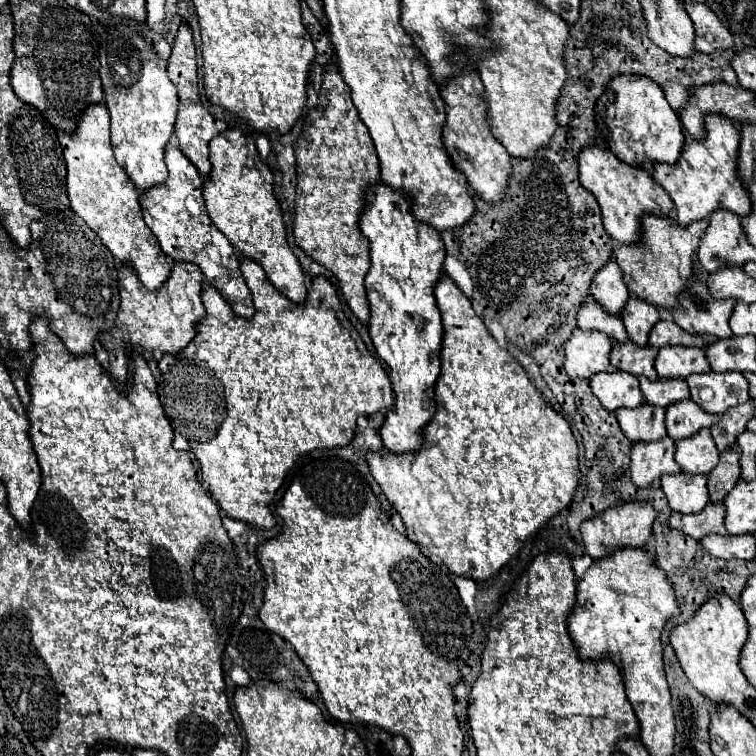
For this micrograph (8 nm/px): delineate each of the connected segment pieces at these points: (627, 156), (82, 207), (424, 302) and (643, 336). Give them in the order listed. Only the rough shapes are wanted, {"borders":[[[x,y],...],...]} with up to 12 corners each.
{"borders":[[[615,77],[597,101],[623,163],[675,165],[685,135],[663,89]],[[107,107],[59,133],[71,209],[147,289],[171,265],[113,157]],[[369,191],[369,335],[395,407],[379,435],[413,453],[435,415],[447,253],[409,199]],[[631,295],[621,319],[629,339],[645,347],[659,309]]]}

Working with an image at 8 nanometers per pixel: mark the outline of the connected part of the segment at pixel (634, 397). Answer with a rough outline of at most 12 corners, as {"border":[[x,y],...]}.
{"border":[[593,375],[589,385],[611,413],[643,405],[637,377]]}

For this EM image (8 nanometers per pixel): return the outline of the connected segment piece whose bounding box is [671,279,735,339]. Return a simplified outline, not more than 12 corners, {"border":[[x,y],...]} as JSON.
{"border":[[693,279],[675,323],[693,335],[733,337],[733,299]]}

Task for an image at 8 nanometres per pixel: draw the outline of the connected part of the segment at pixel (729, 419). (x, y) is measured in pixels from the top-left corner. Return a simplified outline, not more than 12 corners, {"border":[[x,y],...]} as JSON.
{"border":[[755,401],[731,407],[711,427],[719,453],[747,429]]}

